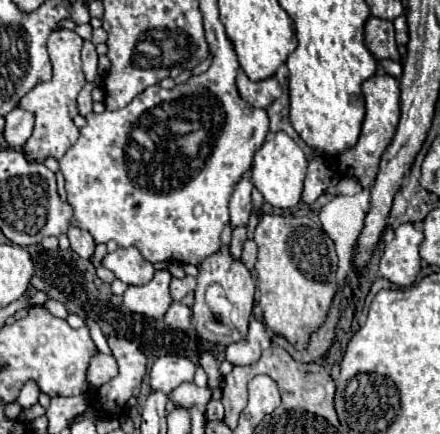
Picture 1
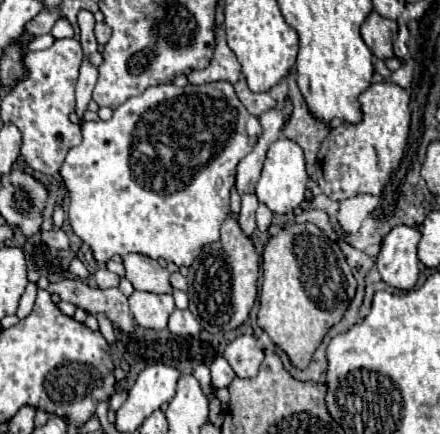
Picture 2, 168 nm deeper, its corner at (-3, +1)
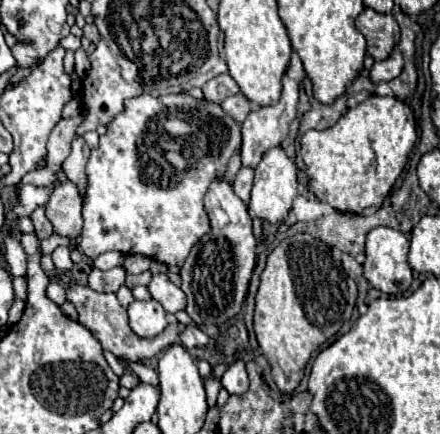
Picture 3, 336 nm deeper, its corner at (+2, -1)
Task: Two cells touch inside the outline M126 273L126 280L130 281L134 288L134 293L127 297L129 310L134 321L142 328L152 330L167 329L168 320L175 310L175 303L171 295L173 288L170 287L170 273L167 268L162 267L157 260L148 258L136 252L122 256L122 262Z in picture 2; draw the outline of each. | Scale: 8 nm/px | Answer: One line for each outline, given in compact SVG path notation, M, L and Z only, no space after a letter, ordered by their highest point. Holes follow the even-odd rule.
M136 252L122 256L126 280L130 281L134 291L152 292L154 294L171 294L170 273L157 260Z
M135 291L127 300L130 313L138 326L152 330L167 329L169 317L175 310L171 294Z

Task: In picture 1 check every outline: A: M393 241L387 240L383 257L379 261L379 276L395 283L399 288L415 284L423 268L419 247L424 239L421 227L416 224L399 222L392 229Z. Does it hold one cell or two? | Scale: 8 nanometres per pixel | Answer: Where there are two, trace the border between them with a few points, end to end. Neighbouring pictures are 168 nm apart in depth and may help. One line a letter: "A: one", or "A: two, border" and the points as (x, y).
A: one

